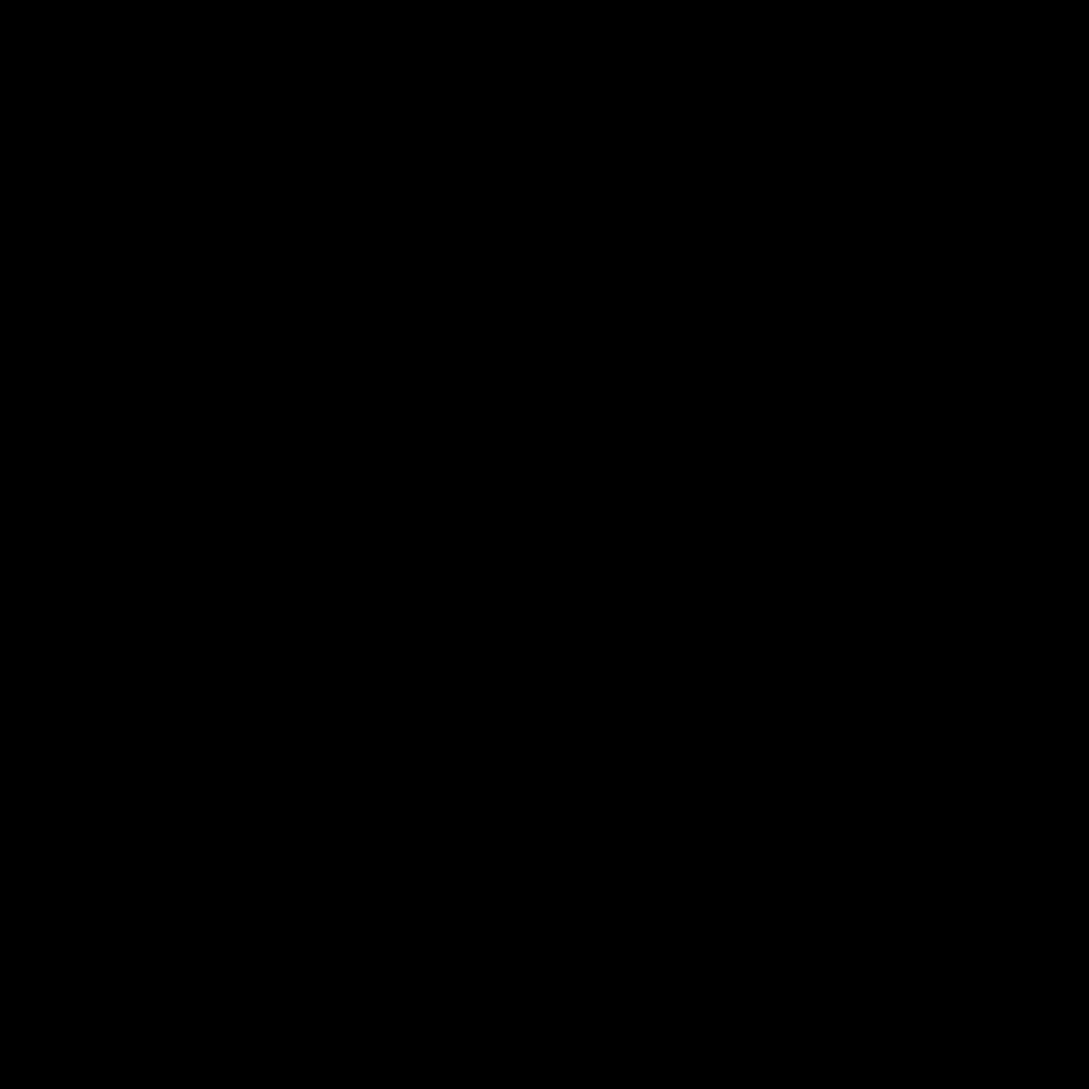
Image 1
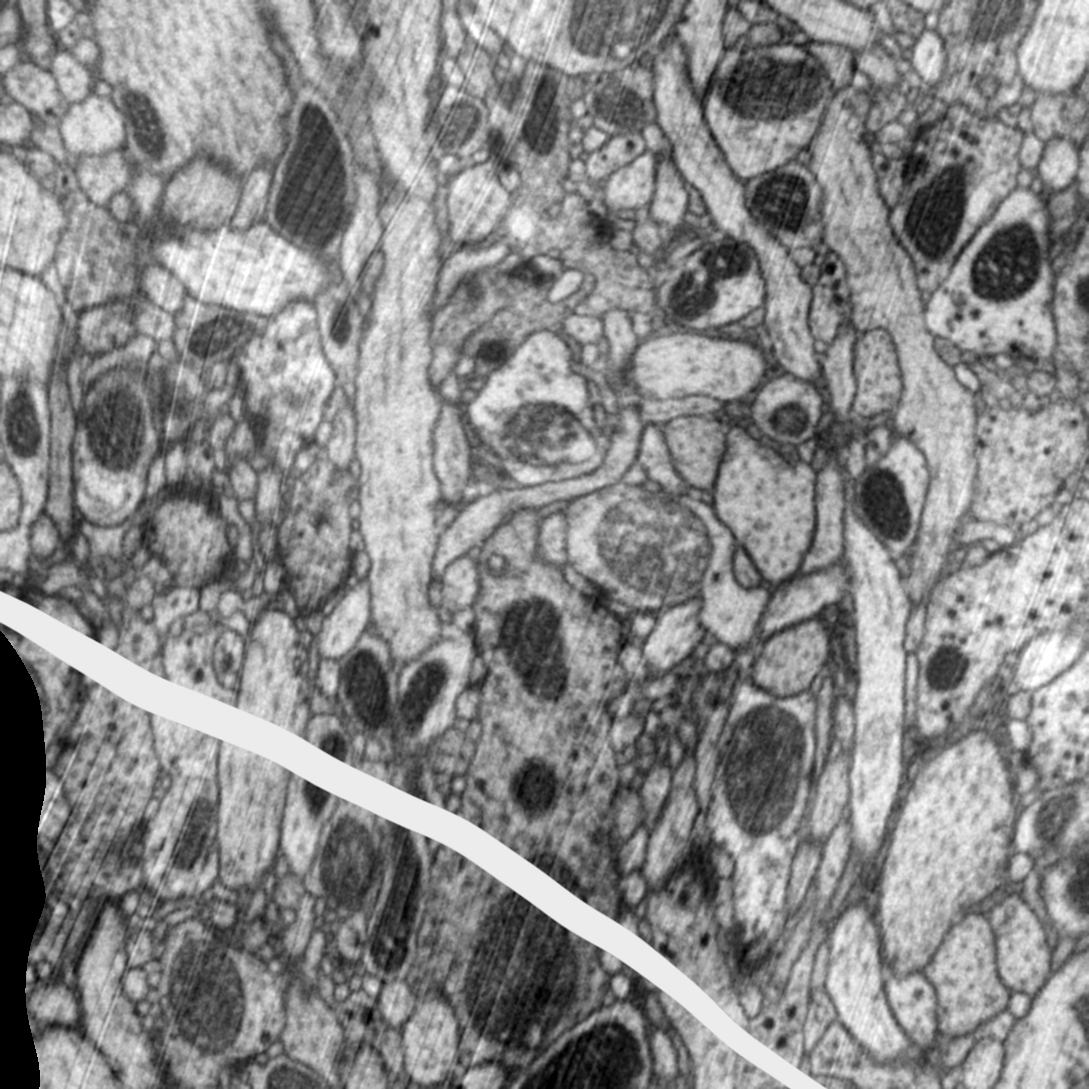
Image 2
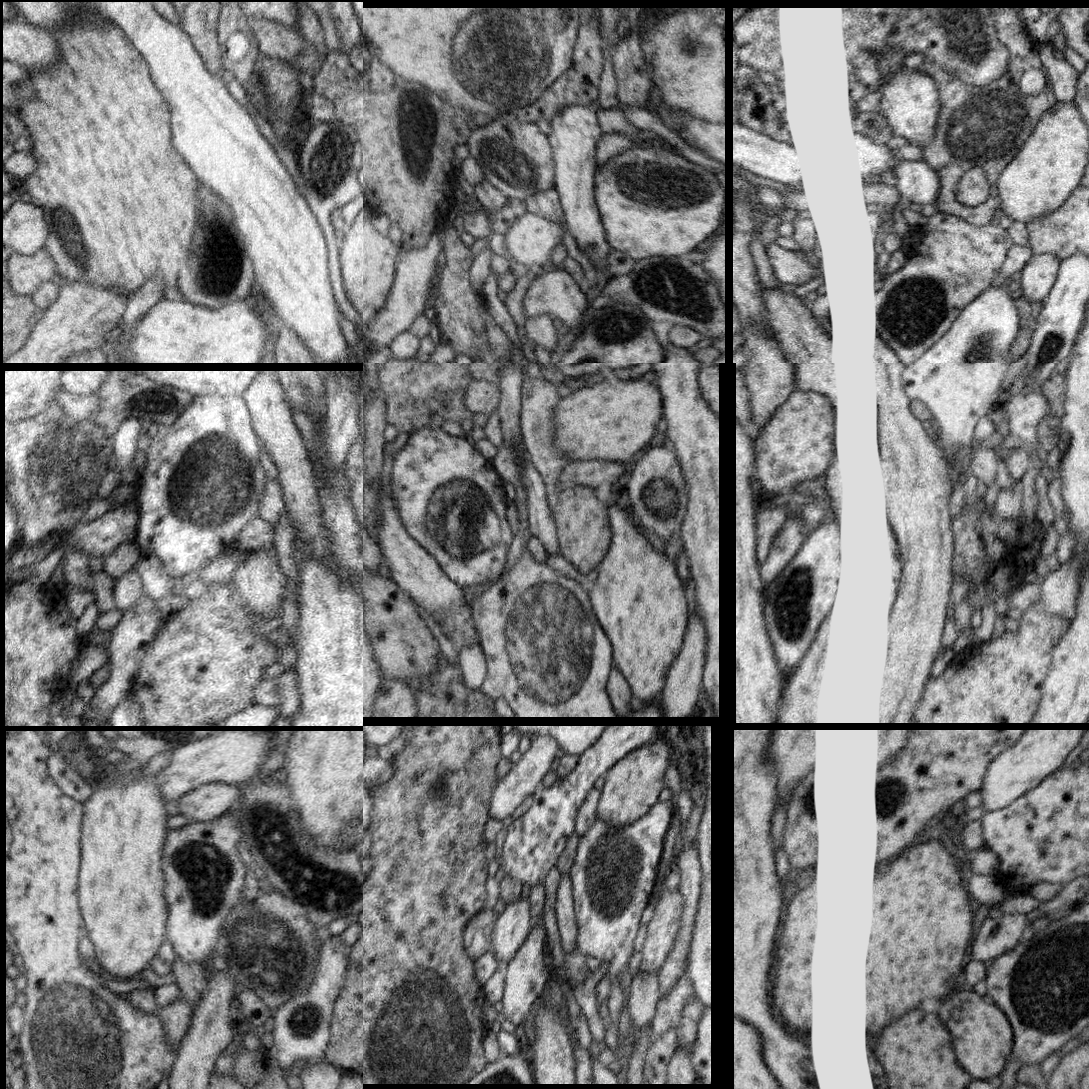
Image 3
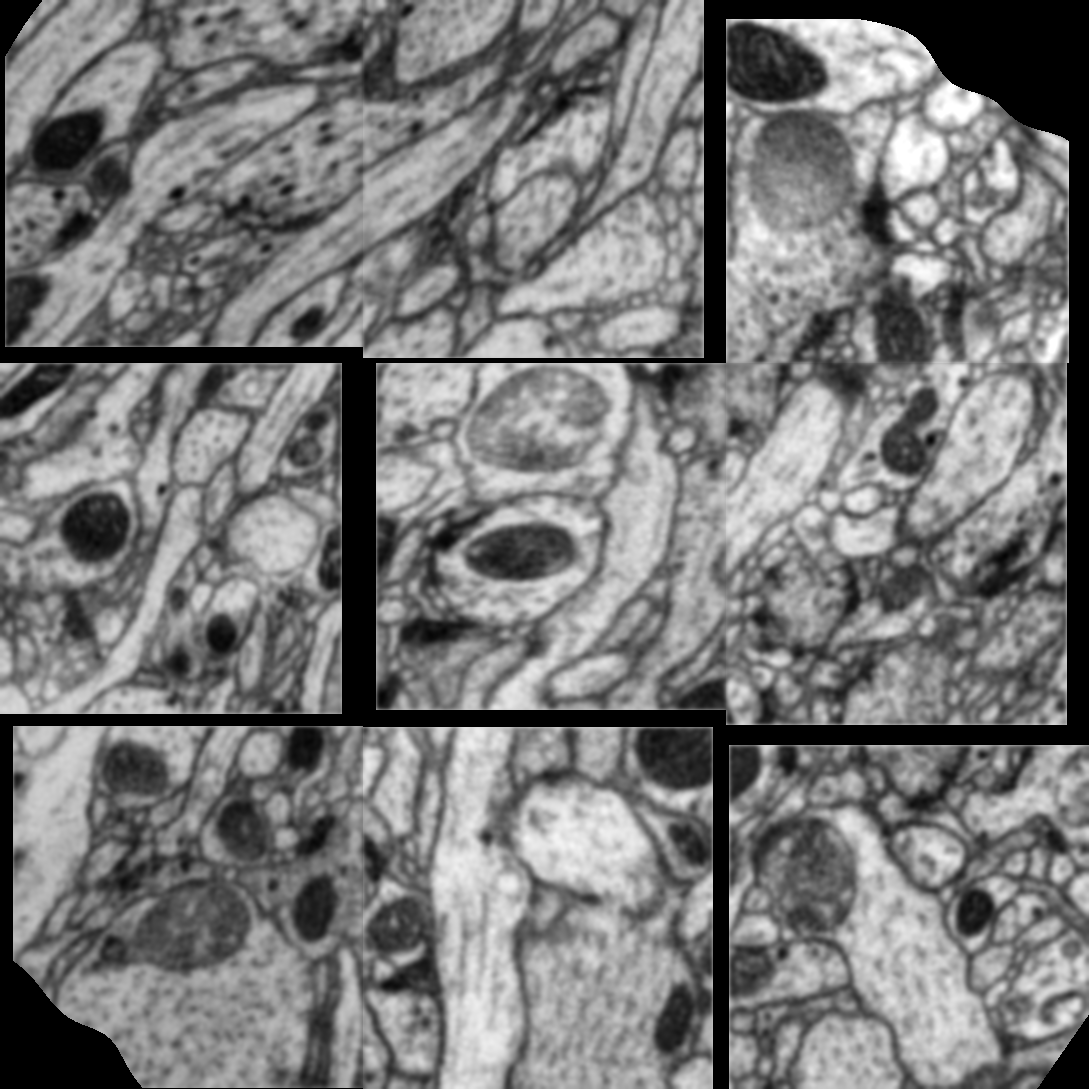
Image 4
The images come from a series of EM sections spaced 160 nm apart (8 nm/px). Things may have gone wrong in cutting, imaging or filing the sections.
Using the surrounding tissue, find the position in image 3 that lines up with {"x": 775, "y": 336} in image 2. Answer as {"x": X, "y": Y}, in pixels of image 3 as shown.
{"x": 654, "y": 395}

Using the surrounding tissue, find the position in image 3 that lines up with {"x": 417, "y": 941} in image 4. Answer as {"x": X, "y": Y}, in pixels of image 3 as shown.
{"x": 305, "y": 163}

